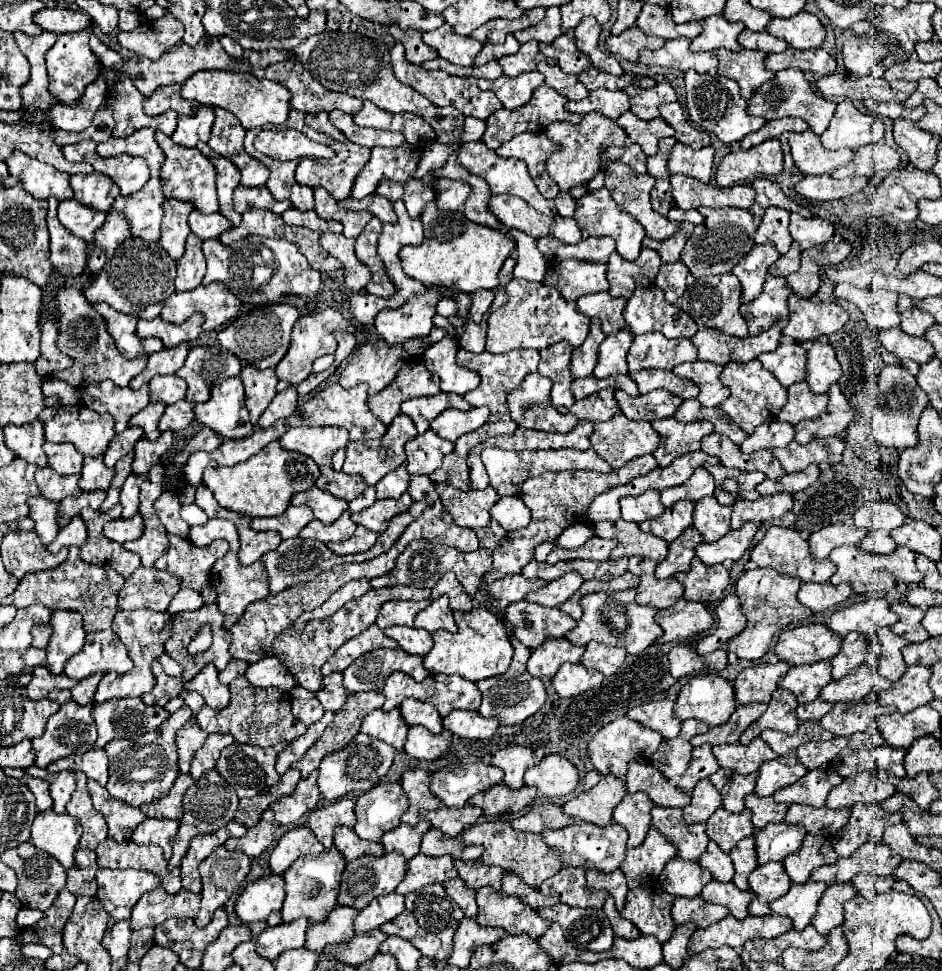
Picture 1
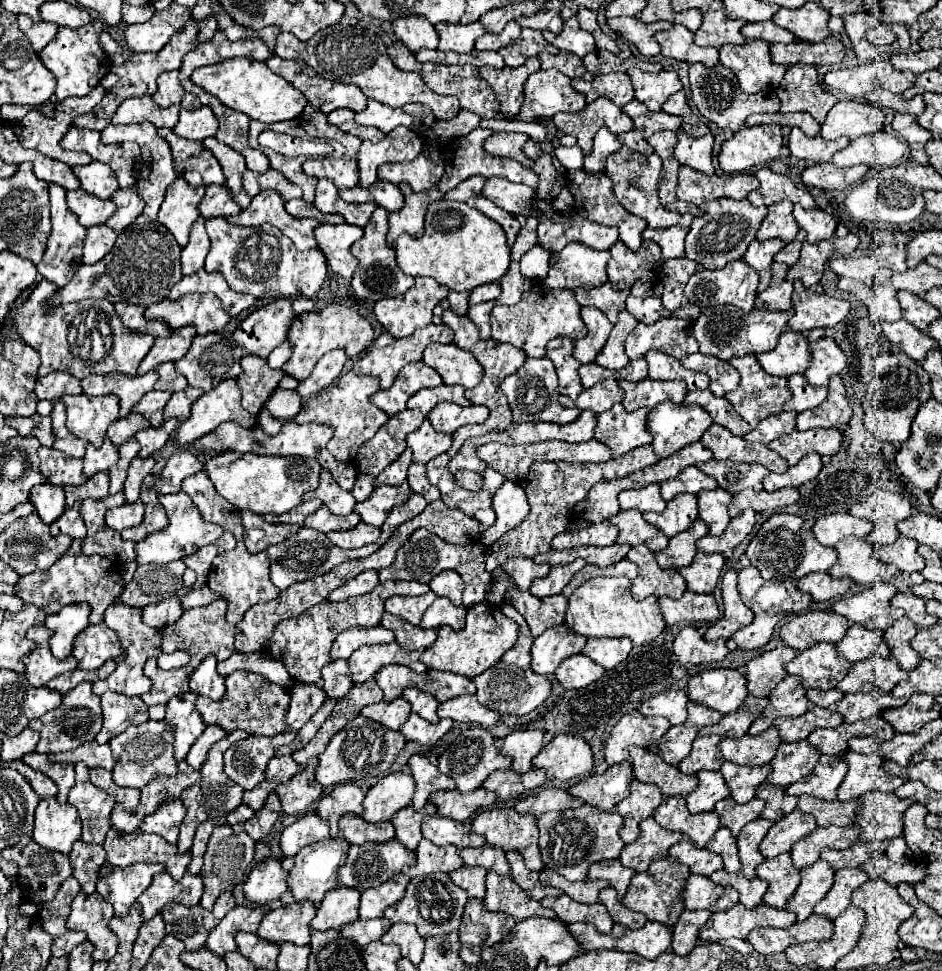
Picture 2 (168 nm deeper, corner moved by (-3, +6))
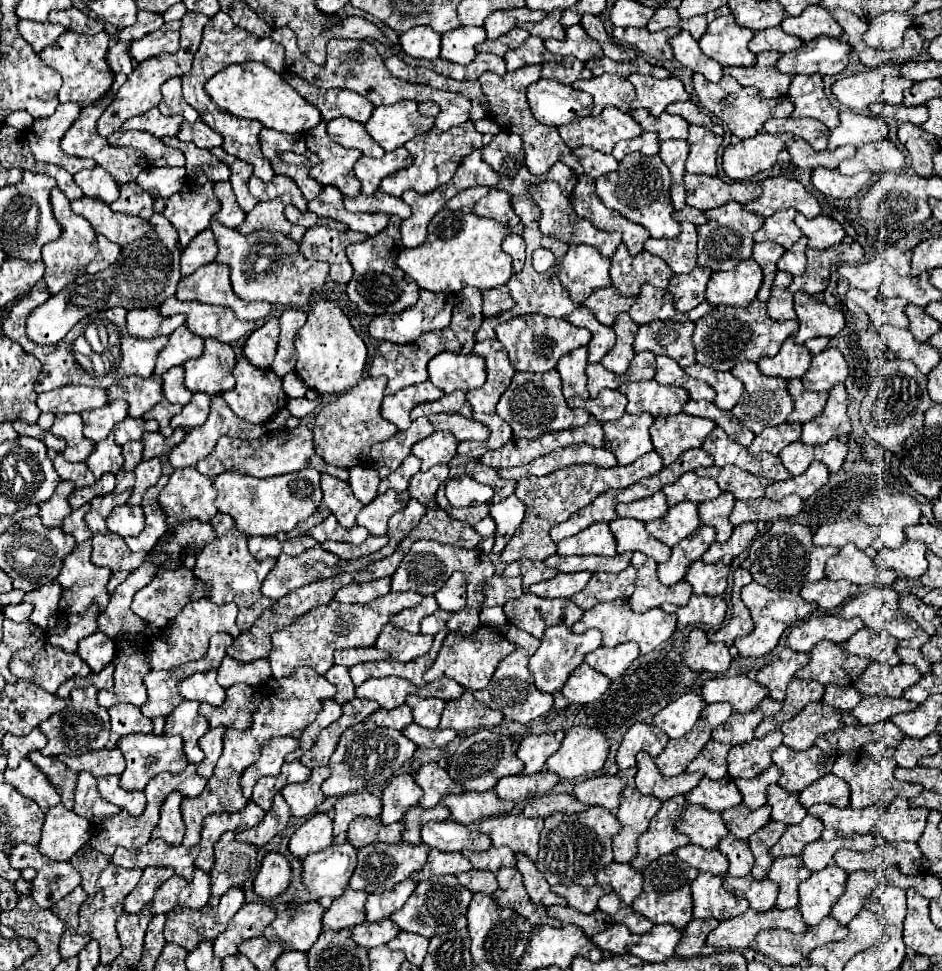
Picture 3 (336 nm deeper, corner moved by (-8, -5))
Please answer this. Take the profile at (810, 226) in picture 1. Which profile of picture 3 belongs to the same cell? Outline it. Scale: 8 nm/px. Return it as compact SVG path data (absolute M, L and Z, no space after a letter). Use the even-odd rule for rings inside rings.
M798 213L796 225L808 237L808 247L812 247L812 249L828 249L832 245L838 245L846 235L844 227L838 221L824 217L824 215L806 219L802 213Z

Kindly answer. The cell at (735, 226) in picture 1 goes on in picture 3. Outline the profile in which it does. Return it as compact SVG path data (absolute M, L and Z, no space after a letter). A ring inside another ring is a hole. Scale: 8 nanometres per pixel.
M730 201L722 207L710 209L706 213L708 223L698 227L698 265L708 267L712 271L730 271L744 259L752 255L752 235L762 227L764 217L744 211L744 207L736 201Z

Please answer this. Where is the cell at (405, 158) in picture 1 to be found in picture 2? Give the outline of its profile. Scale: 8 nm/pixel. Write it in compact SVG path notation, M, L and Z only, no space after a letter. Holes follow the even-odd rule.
M395 128L381 142L363 142L357 152L359 186L369 188L377 180L377 168L385 162L413 160L421 152L421 138L411 128Z

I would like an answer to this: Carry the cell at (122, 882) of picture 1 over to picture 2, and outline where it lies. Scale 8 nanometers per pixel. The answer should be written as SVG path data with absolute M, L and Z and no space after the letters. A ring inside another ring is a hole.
M133 864L127 868L115 868L109 876L97 880L97 892L113 904L117 916L127 916L131 904L149 888L157 872L165 872L165 864Z

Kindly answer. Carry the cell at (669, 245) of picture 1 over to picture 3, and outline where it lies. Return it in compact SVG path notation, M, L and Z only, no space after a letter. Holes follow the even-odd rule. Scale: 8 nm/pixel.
M682 223L682 233L674 239L648 239L644 243L644 251L662 257L670 269L680 273L690 273L696 267L696 225Z

